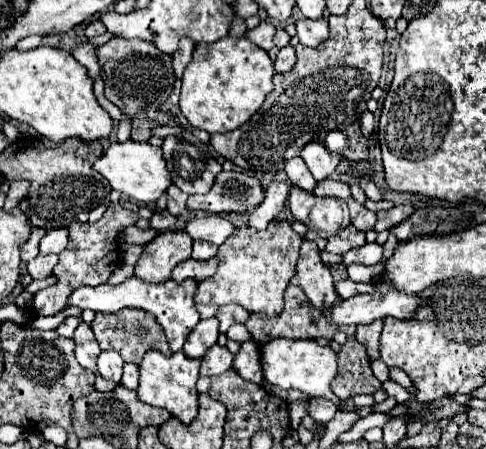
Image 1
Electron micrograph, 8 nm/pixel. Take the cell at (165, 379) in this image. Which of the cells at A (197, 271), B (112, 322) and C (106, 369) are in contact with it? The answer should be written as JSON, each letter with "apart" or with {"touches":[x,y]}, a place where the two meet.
{"A":"apart","B":{"touches":[155,349]},"C":"apart"}

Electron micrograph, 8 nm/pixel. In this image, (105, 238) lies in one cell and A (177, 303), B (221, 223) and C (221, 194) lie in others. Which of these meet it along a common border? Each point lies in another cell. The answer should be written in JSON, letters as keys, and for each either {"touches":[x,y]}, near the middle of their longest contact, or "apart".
{"A":{"touches":[81,287]},"B":"apart","C":"apart"}

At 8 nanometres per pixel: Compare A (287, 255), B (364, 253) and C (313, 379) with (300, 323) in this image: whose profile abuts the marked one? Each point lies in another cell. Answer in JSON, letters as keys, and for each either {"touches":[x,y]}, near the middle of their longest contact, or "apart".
{"A":{"touches":[279,312]},"B":"apart","C":{"touches":[286,338]}}

